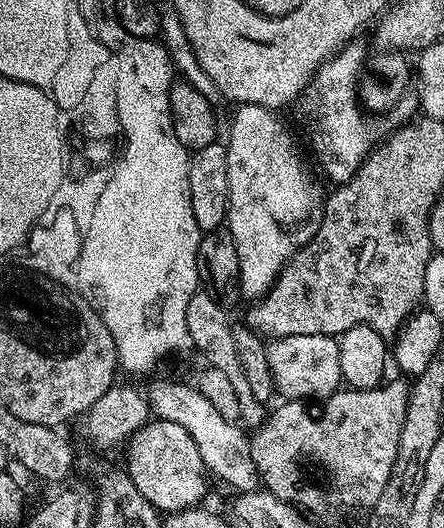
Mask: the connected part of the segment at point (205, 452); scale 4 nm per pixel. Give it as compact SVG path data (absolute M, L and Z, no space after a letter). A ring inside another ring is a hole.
M154 381L144 396L150 402L151 414L157 420L168 423L180 423L188 435L192 435L192 443L196 443L196 451L200 451L200 459L211 474L214 473L226 485L231 485L238 493L252 493L259 488L260 476L254 456L250 453L251 438L241 424L224 419L202 392L193 384L181 385L178 381Z

